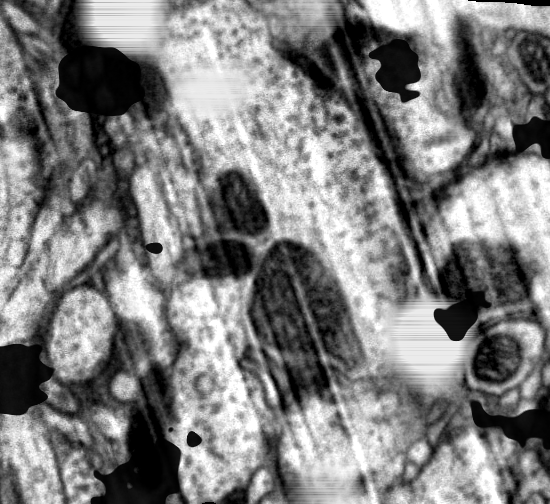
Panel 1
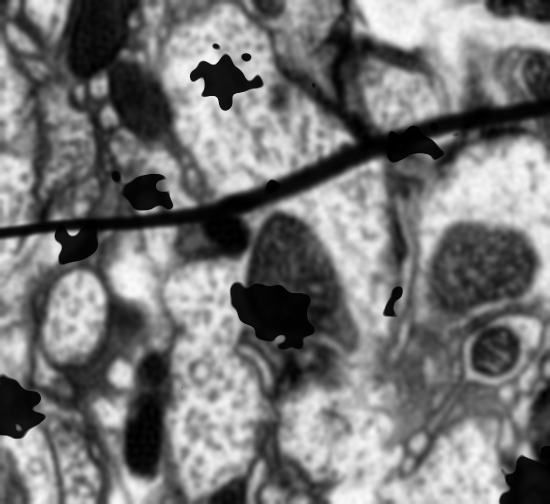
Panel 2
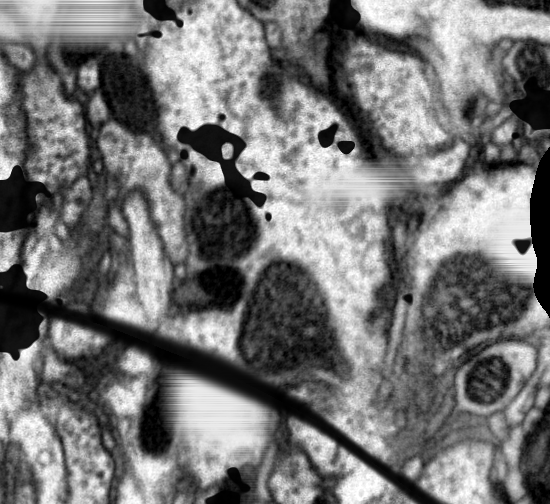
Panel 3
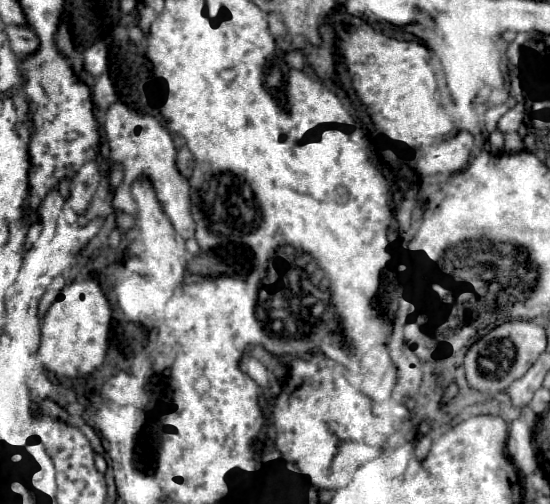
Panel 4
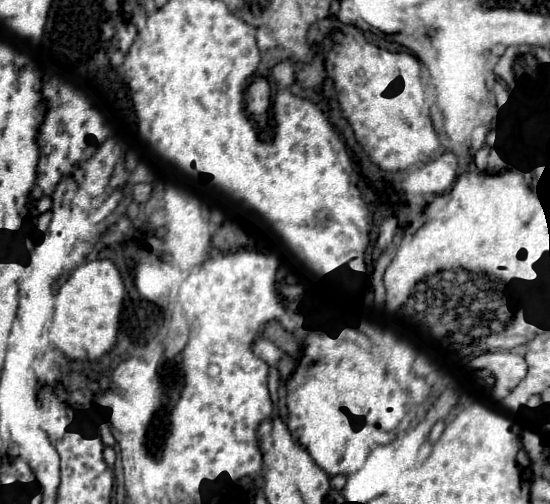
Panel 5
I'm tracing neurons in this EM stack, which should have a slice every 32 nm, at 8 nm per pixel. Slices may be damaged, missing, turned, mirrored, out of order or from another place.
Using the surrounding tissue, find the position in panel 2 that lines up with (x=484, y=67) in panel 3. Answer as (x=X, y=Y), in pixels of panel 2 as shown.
(x=493, y=79)

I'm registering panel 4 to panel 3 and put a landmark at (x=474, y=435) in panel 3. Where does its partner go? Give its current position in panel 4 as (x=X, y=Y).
(x=484, y=413)

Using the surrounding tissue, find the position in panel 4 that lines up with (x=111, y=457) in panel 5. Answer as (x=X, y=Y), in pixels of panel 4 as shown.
(x=103, y=467)

